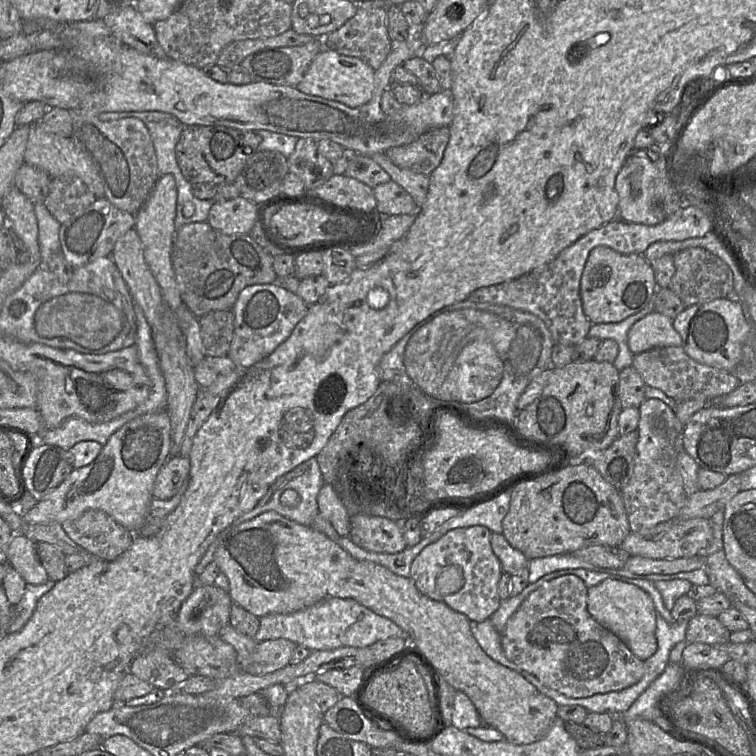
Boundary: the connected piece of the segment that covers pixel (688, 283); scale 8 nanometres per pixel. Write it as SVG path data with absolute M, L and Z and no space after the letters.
M687 248L673 254L675 273L668 288L683 302L685 307L709 302L719 298L734 298L733 273L730 267L713 253L702 248Z

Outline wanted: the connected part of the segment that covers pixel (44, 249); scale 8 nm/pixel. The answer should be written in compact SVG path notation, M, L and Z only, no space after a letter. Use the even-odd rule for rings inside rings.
M33 203L38 223L38 242L42 260L47 261L50 256L60 250L58 222L47 208L41 203Z

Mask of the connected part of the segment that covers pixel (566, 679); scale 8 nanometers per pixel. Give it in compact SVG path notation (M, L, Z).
M575 575L547 581L528 595L500 633L501 645L508 660L547 687L570 698L587 698L620 691L639 682L645 673L644 661L638 659L620 638L589 614L587 593L588 587Z

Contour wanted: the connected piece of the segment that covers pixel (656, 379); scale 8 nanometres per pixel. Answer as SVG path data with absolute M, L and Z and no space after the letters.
M682 346L656 347L634 355L632 366L641 375L644 383L663 391L674 400L687 400L705 396L707 401L721 399L740 384L732 372L701 364L690 358Z

